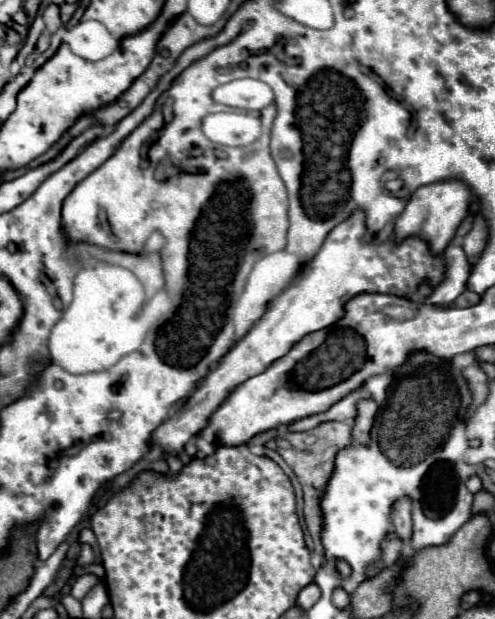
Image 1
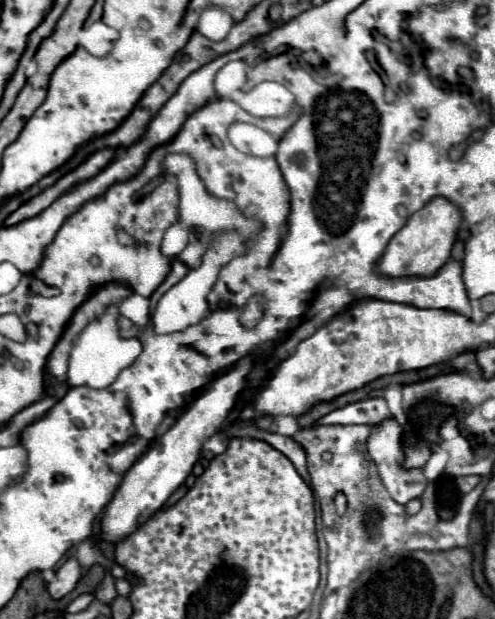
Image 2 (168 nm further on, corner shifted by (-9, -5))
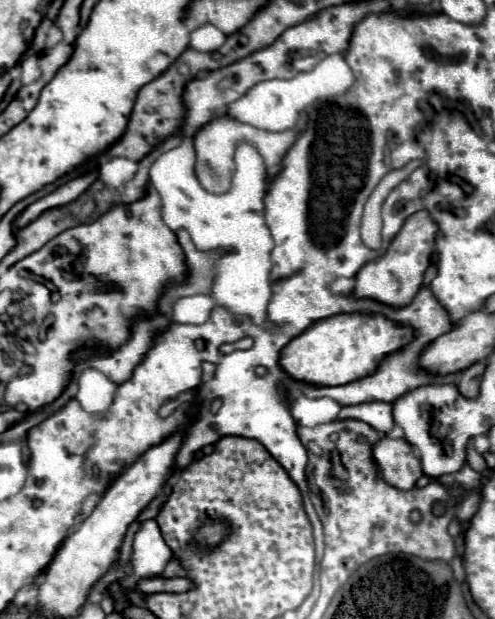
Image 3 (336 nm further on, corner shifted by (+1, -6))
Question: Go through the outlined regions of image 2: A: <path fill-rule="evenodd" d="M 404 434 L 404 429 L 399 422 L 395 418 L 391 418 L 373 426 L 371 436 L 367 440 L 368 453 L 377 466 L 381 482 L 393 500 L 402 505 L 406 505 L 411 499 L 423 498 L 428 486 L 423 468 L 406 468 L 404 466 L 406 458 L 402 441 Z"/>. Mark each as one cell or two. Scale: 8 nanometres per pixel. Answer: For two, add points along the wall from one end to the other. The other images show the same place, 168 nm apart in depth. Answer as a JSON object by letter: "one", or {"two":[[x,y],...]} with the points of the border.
{"A":"one"}

